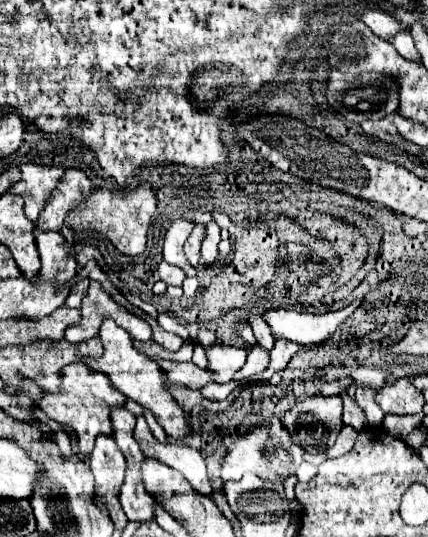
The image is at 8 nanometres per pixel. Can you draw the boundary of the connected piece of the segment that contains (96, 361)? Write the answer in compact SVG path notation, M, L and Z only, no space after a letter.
M104 320L104 324L100 324L100 338L102 338L102 344L104 344L104 354L100 358L92 358L92 356L86 356L82 362L88 364L90 368L98 370L98 372L104 372L112 386L116 386L116 390L120 390L124 396L136 400L140 406L144 408L150 408L152 414L156 416L158 424L166 430L168 436L172 438L180 438L184 434L190 432L188 428L188 414L178 406L178 402L170 396L168 388L166 388L166 382L164 382L164 376L160 372L160 366L150 360L148 356L144 356L134 344L132 344L132 338L130 334L120 328L116 322L112 320Z

